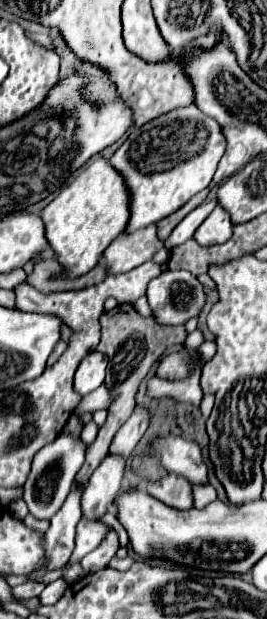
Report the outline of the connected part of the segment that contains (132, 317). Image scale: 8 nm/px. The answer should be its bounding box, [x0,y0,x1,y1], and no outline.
[75,305,187,485]

